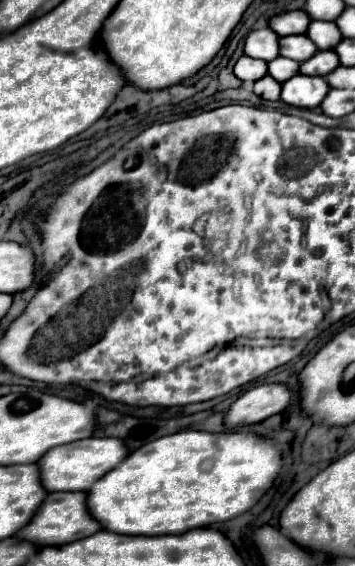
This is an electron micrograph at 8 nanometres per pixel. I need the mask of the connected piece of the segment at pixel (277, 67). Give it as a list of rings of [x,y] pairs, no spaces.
[[[278,56],[272,62],[268,62],[268,74],[274,80],[278,80],[280,84],[286,82],[290,76],[296,76],[298,74],[298,68],[300,68],[300,62],[290,60],[290,58],[282,58],[282,56]]]

